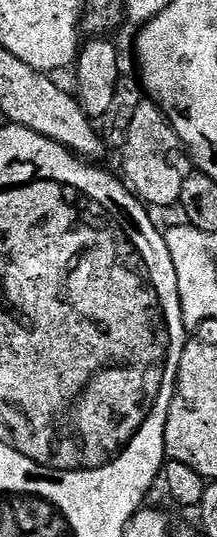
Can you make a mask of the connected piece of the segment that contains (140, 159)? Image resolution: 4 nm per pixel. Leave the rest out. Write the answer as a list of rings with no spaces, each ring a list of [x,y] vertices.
[[[141,101],[130,124],[130,133],[122,149],[124,155],[124,175],[127,186],[137,199],[149,208],[175,208],[182,197],[182,184],[194,170],[194,160],[187,147],[172,128],[172,122],[164,116],[161,107],[151,101]]]

